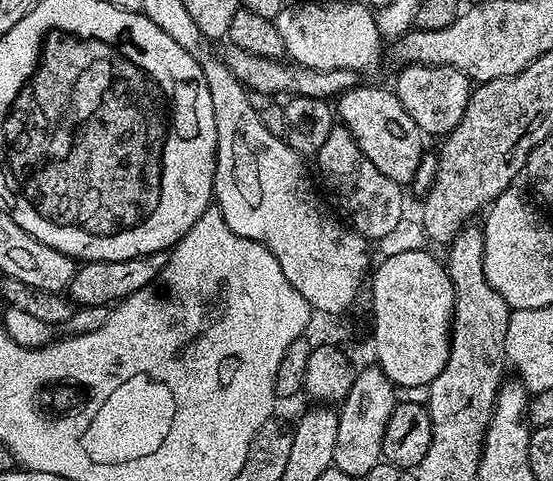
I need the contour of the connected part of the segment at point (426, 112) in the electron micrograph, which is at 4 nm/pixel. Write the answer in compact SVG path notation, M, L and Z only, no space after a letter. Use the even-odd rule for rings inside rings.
M405 65L402 70L397 77L395 92L399 103L403 103L403 111L415 119L422 134L448 135L463 119L463 111L467 111L471 92L469 78L450 65Z

